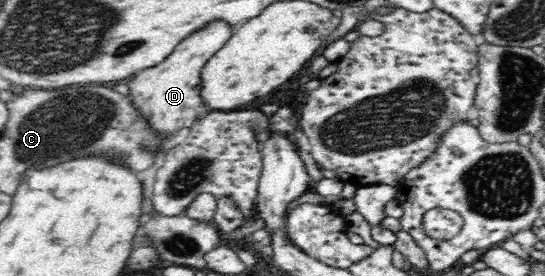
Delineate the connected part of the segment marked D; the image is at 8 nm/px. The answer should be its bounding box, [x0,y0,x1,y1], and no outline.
[128,20,234,136]

